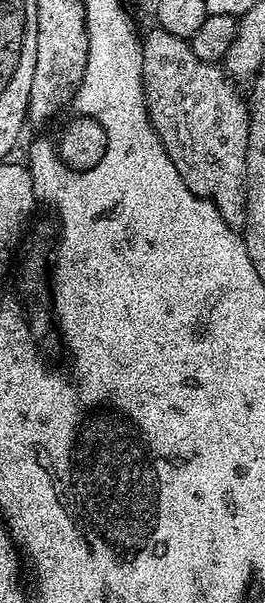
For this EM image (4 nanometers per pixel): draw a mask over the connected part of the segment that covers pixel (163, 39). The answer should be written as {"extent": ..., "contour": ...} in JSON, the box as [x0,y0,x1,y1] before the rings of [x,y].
{"extent":[141,28,249,227],"contour":[[[160,28],[152,29],[143,34],[141,42],[141,79],[145,85],[145,107],[149,110],[149,123],[155,128],[167,156],[171,156],[179,176],[183,176],[183,184],[187,184],[195,196],[215,204],[219,216],[223,216],[229,226],[244,227],[249,131],[249,107],[246,99],[237,95],[238,87],[217,62],[199,59],[186,39],[171,36],[171,32]]]}

